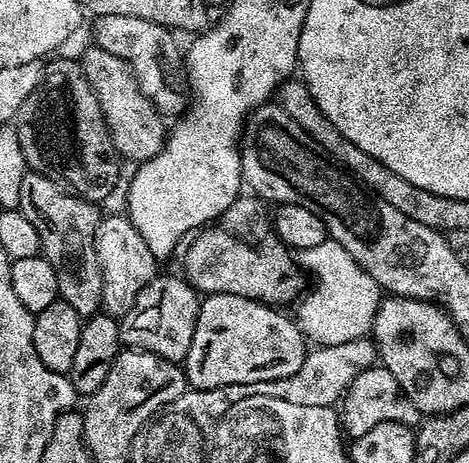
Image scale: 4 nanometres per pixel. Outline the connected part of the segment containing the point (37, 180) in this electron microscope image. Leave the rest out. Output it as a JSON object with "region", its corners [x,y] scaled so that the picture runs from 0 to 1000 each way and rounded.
{"region":[[[60,367],[47,384],[38,454],[81,497],[85,542],[124,592],[126,646],[149,652],[173,687],[203,683],[217,665],[217,583],[205,546],[205,490],[217,458],[198,434],[181,432],[90,376]]]}

